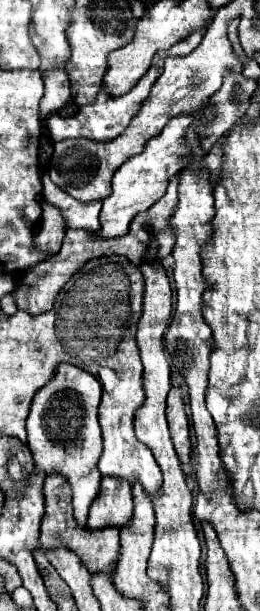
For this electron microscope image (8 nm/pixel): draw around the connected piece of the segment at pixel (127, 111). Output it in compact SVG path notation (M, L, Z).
M205 28L199 30L199 32L193 32L191 38L185 38L185 40L181 40L181 42L177 42L177 44L171 46L169 50L159 50L159 52L155 54L155 58L153 58L153 64L151 64L149 72L147 72L125 96L121 96L121 98L111 98L109 94L105 94L105 92L101 90L101 92L97 94L97 100L95 100L93 104L85 104L85 106L79 110L79 114L69 116L69 118L61 118L61 116L49 118L49 120L47 120L47 126L49 126L49 130L51 130L53 140L65 140L65 138L79 138L79 136L83 136L83 138L89 138L89 140L103 140L103 142L105 142L105 140L117 138L117 136L129 126L131 118L133 118L133 116L137 114L137 110L141 108L141 102L147 98L147 94L149 94L153 82L161 76L165 58L191 54L191 50L195 50L195 48L199 46L203 34L205 34Z

